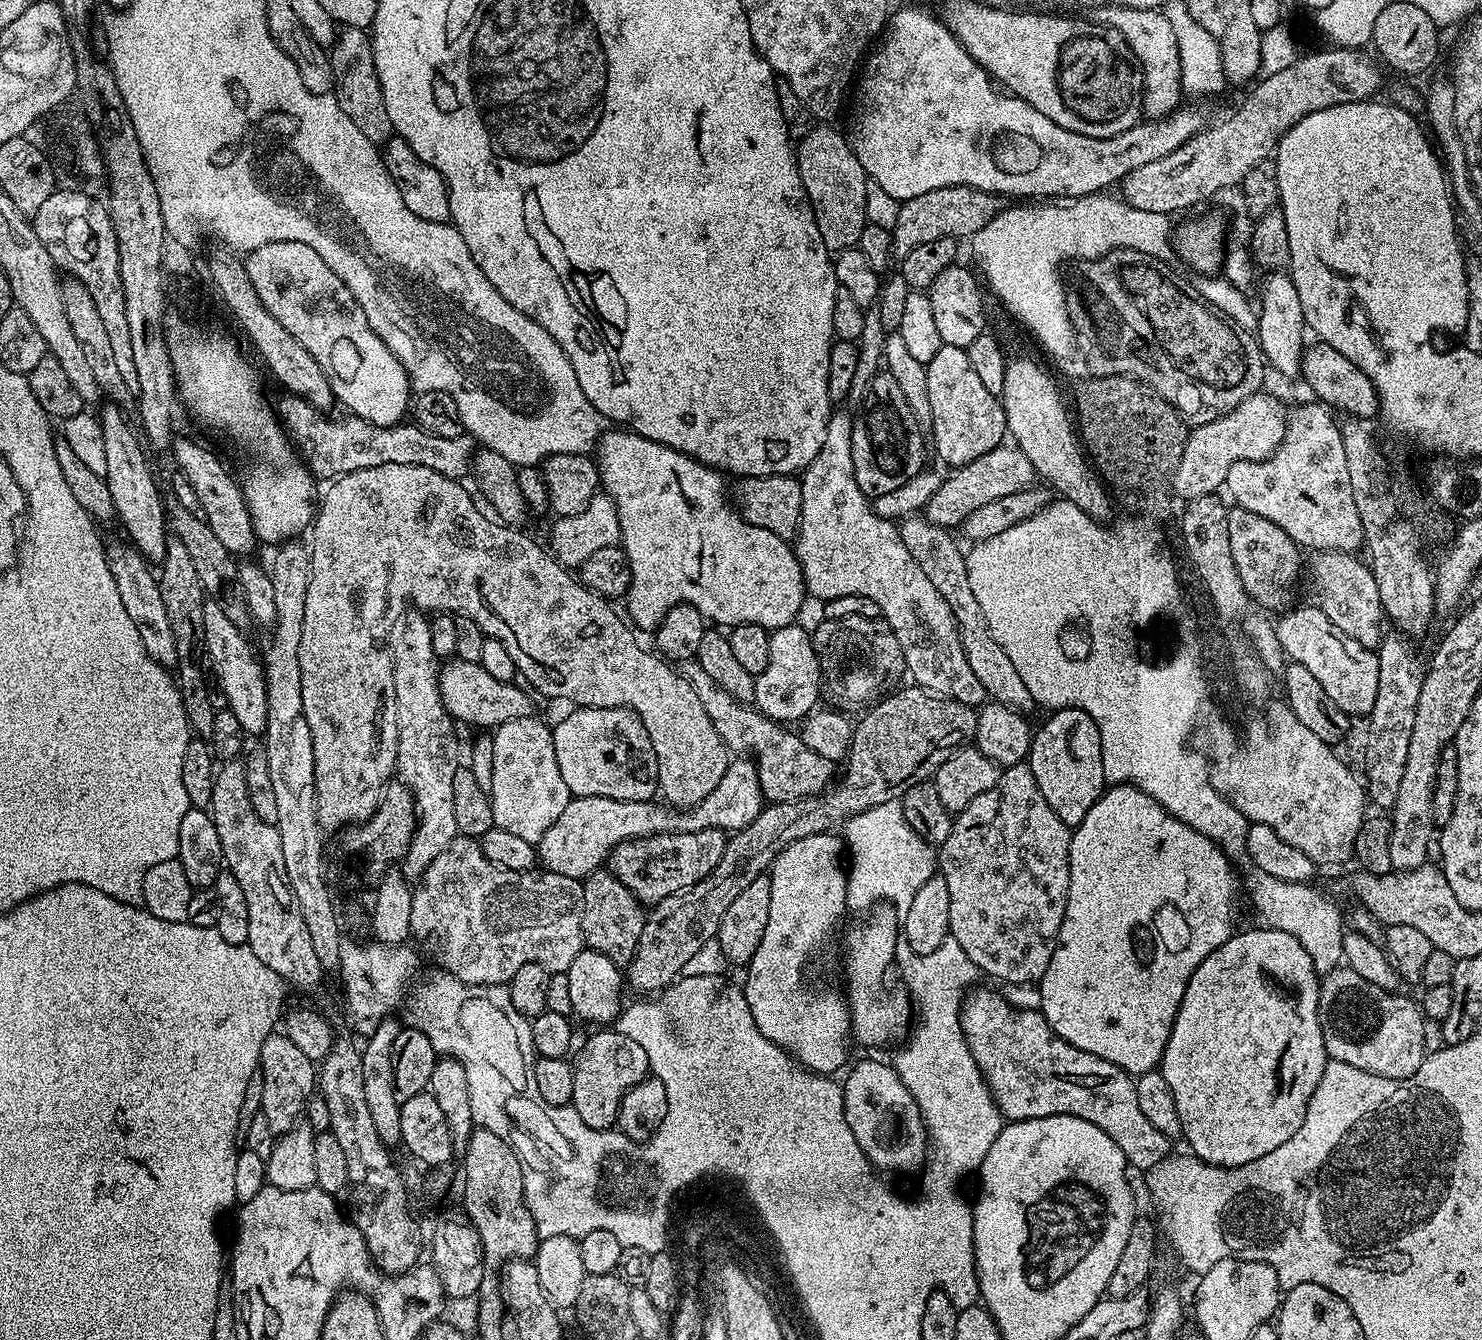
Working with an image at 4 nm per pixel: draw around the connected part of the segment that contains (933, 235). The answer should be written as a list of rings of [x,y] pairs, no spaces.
[[[939,187],[929,193],[915,195],[900,205],[898,218],[891,231],[891,257],[895,261],[925,242],[949,236],[955,240],[975,236],[1000,211],[999,197],[974,187]]]

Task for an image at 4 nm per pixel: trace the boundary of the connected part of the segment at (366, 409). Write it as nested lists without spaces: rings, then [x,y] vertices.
[[[270,242],[247,253],[246,263],[262,306],[314,354],[314,362],[328,376],[333,397],[341,400],[351,415],[385,426],[399,424],[409,415],[408,371],[366,322],[362,306],[346,290],[342,278],[314,249],[306,242]]]

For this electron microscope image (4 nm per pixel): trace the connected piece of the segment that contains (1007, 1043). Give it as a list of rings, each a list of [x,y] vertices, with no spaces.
[[[973,987],[965,996],[964,1003],[960,1006],[960,1025],[970,1046],[970,1054],[980,1073],[984,1075],[992,1095],[996,1097],[1000,1115],[1005,1121],[1051,1116],[1086,1118],[1086,1122],[1094,1122],[1094,1126],[1098,1126],[1103,1132],[1110,1134],[1110,1138],[1114,1138],[1125,1161],[1133,1169],[1136,1167],[1146,1170],[1150,1166],[1158,1166],[1162,1158],[1169,1156],[1173,1151],[1173,1141],[1158,1134],[1158,1130],[1150,1126],[1146,1114],[1142,1114],[1142,1109],[1138,1106],[1136,1081],[1129,1073],[1106,1062],[1106,1058],[1098,1058],[1086,1050],[1078,1050],[1067,1044],[1061,1036],[1054,1034],[1045,1013],[1035,1008],[1017,1008],[1007,995],[999,996],[988,988],[980,987]]]

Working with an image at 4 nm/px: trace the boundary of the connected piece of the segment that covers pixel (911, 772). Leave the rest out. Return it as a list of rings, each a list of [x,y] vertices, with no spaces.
[[[919,686],[911,687],[904,688],[893,696],[885,695],[867,709],[869,712],[860,721],[855,721],[852,744],[848,747],[848,755],[843,761],[842,775],[839,779],[814,796],[801,796],[799,800],[787,800],[777,804],[769,803],[760,811],[758,818],[754,818],[754,822],[728,836],[728,845],[722,854],[722,862],[718,862],[718,866],[714,866],[714,870],[710,870],[710,874],[706,874],[702,882],[670,894],[657,904],[651,905],[642,926],[642,938],[638,938],[636,953],[626,965],[626,976],[627,979],[628,976],[632,979],[634,991],[644,992],[640,994],[656,994],[673,983],[681,975],[686,962],[705,946],[706,942],[717,939],[722,918],[726,910],[730,910],[730,902],[734,902],[734,898],[738,898],[738,894],[742,894],[742,890],[746,890],[746,886],[750,886],[754,878],[765,875],[778,858],[778,854],[786,850],[786,846],[798,844],[807,836],[835,829],[835,824],[836,827],[843,825],[844,821],[849,820],[854,814],[862,814],[874,806],[882,806],[882,802],[900,800],[906,794],[906,790],[910,790],[910,786],[935,777],[938,766],[942,766],[942,762],[946,762],[950,754],[954,754],[959,748],[969,747],[975,741],[978,712],[973,705],[938,696],[935,692],[927,692]]]

